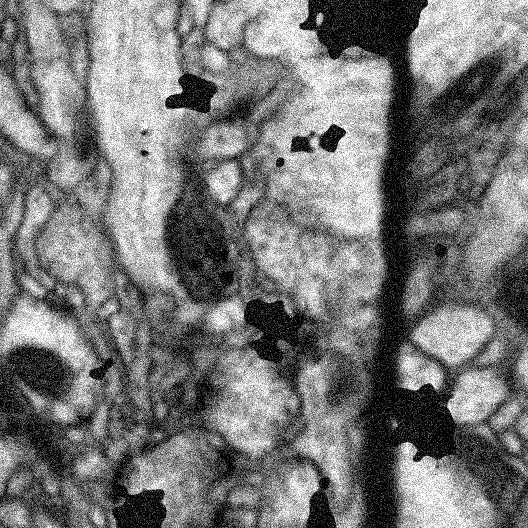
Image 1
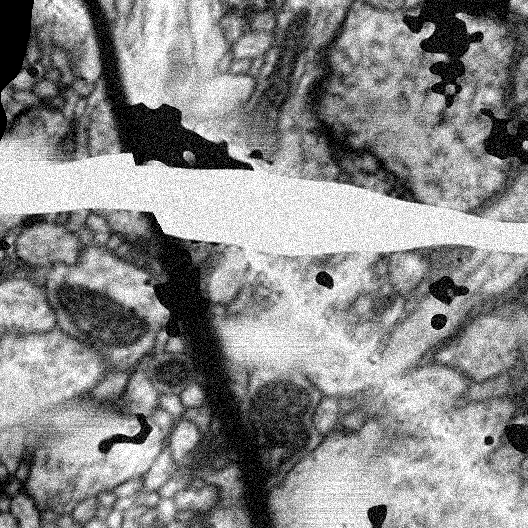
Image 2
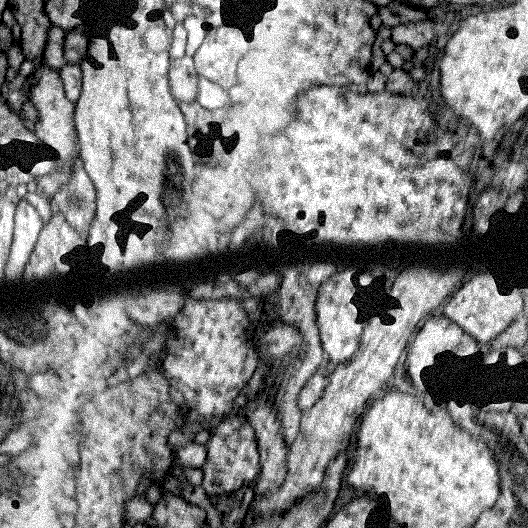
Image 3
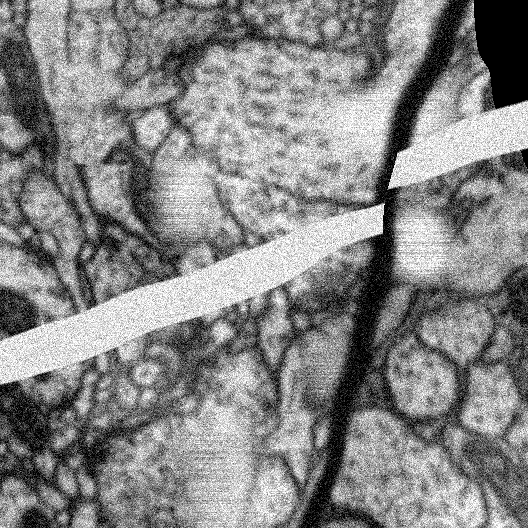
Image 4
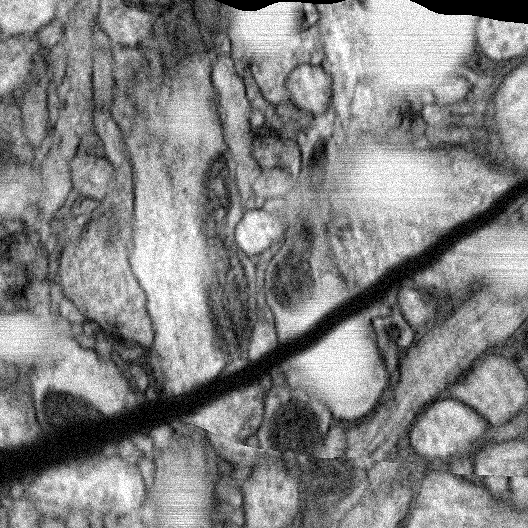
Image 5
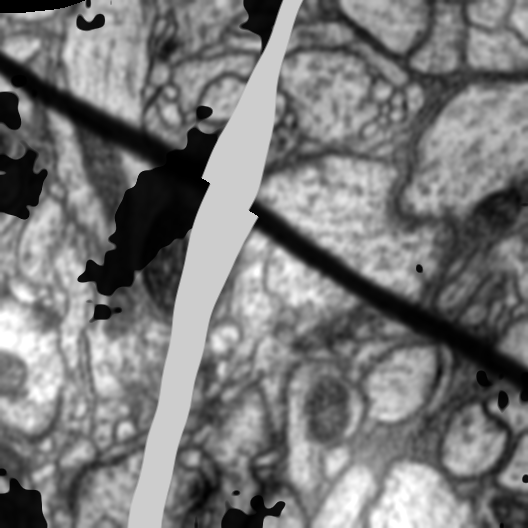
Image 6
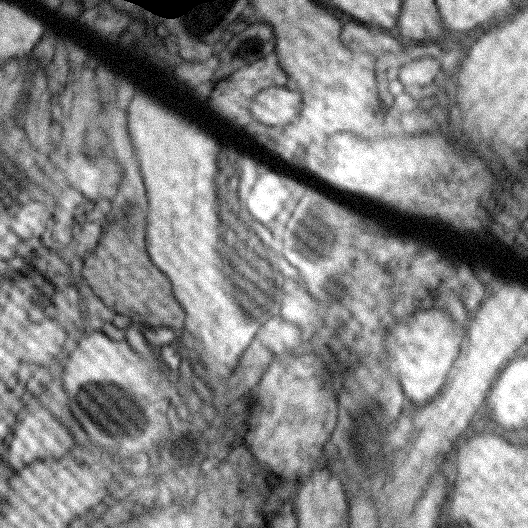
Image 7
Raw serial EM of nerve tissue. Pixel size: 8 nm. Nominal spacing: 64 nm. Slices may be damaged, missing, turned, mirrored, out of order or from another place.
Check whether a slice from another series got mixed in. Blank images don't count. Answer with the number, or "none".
none

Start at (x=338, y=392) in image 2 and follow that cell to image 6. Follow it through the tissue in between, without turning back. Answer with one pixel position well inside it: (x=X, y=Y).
(x=400, y=386)

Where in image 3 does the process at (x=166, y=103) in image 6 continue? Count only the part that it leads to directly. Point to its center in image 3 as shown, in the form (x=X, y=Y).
(x=210, y=95)

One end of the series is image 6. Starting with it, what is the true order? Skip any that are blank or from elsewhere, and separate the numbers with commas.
6, 4, 1, 3, 7, 5, 2

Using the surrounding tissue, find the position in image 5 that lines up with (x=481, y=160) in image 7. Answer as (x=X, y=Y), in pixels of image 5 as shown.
(x=506, y=181)

